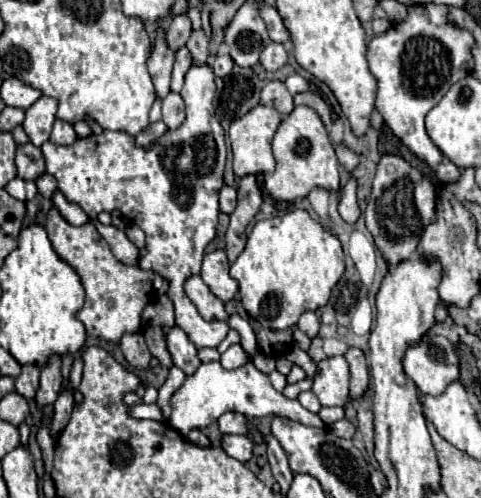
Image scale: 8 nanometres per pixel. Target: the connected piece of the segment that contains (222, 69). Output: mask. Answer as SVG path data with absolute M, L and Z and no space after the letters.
M215 56L215 76L223 78L233 70L233 60L229 56Z

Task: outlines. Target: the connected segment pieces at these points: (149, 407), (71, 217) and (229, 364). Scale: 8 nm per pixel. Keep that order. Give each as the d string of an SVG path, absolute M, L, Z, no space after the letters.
M143 402L129 406L129 416L131 418L141 418L141 420L163 420L157 404L143 404Z
M57 190L57 194L53 196L53 206L63 214L63 218L73 224L73 226L79 226L79 224L85 224L89 220L89 216L73 202L67 202L65 196L60 190Z
M235 344L235 346L231 346L227 352L221 354L221 360L219 360L219 362L223 364L223 368L233 370L233 368L239 368L239 366L247 364L249 358L247 358L247 354L243 352L241 344Z

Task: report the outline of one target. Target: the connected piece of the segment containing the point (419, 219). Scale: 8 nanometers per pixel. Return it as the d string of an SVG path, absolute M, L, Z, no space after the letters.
M385 154L377 164L377 174L373 180L373 196L367 202L365 220L367 230L375 238L383 260L389 268L399 262L409 260L421 240L421 232L427 224L435 222L435 188L429 178L425 178L417 168L407 164L403 158Z

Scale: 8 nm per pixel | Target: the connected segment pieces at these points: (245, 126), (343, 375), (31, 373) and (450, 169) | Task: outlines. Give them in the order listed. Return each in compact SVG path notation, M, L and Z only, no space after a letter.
M255 106L251 112L247 112L243 118L235 120L229 128L229 140L233 150L233 172L235 176L247 176L247 174L267 174L273 172L275 160L271 152L271 142L281 124L281 114L271 106Z
M343 356L325 358L317 364L313 394L321 406L345 406L349 398L349 364Z
M23 366L21 376L15 380L15 392L19 392L25 400L33 400L37 388L39 388L39 368Z
M445 160L445 162L435 170L435 176L437 176L439 182L457 182L457 180L461 178L461 170L459 170L453 162Z

